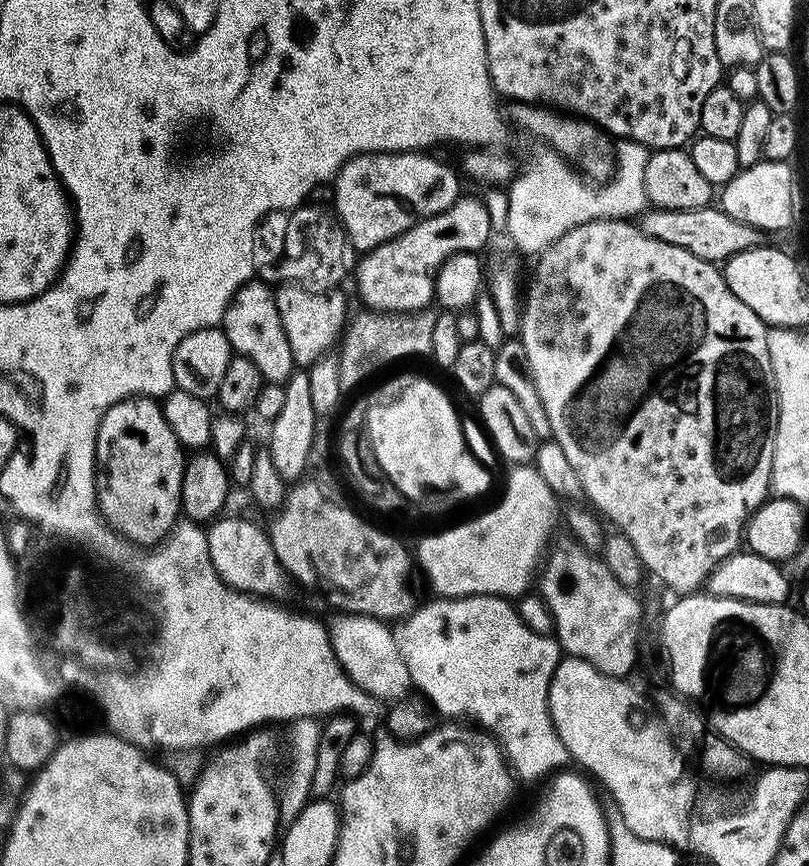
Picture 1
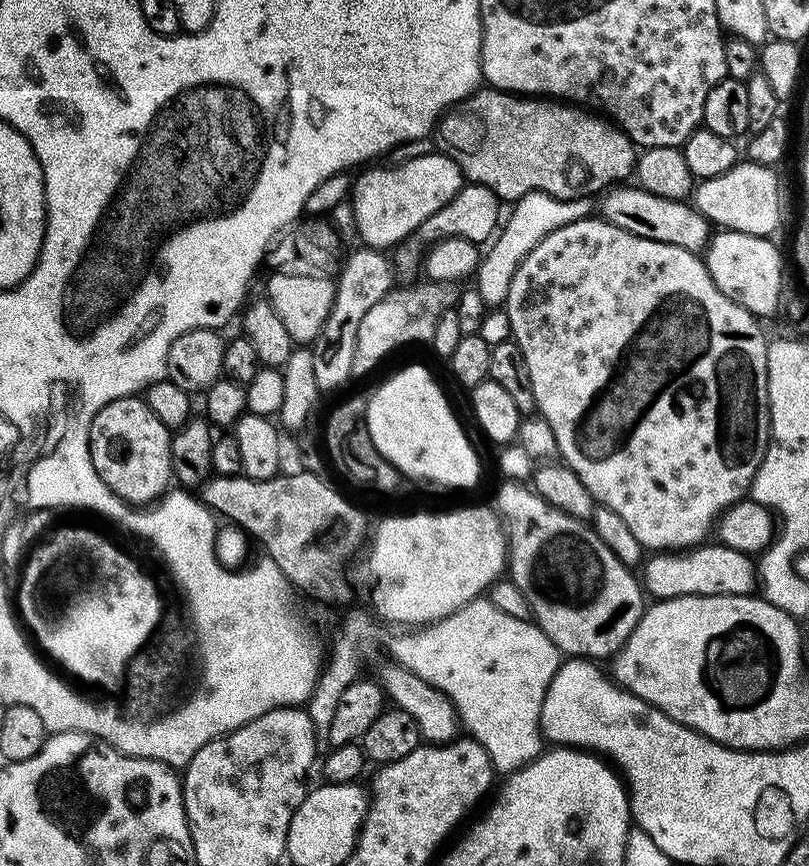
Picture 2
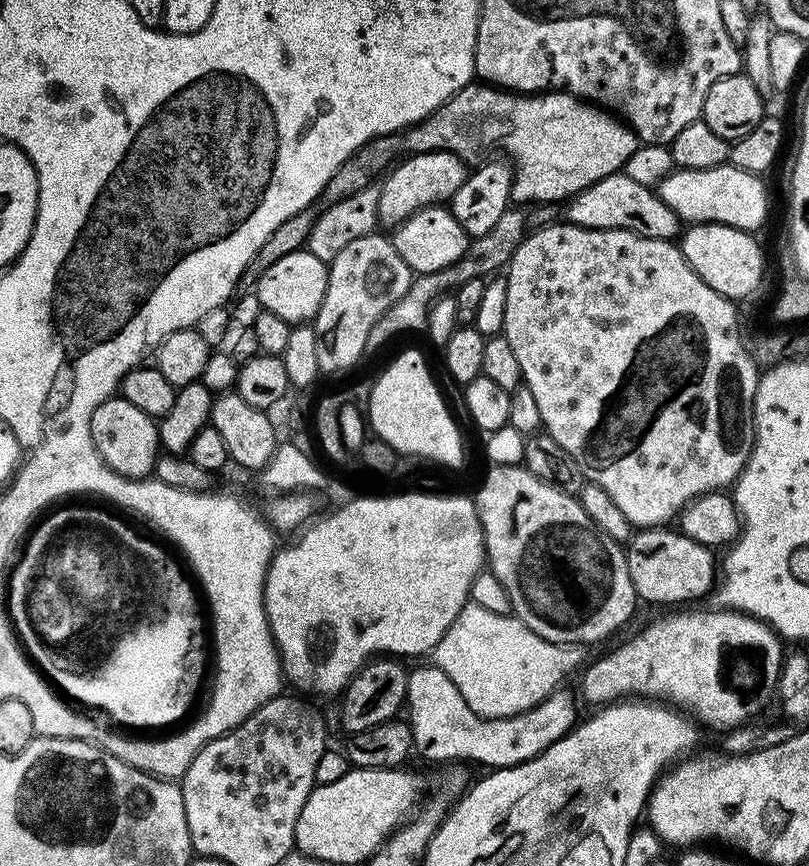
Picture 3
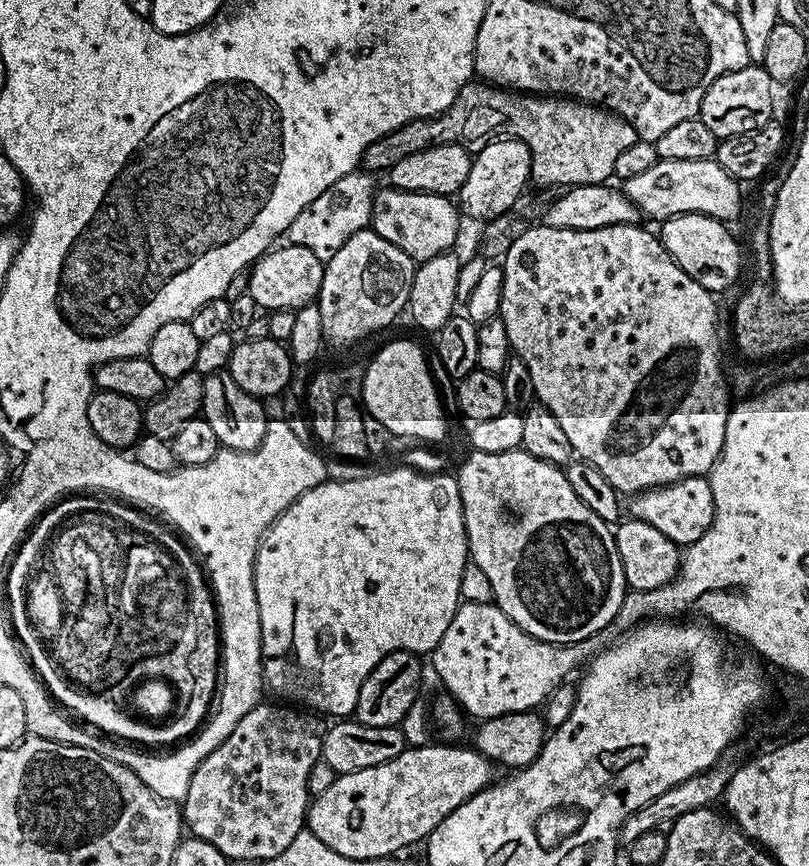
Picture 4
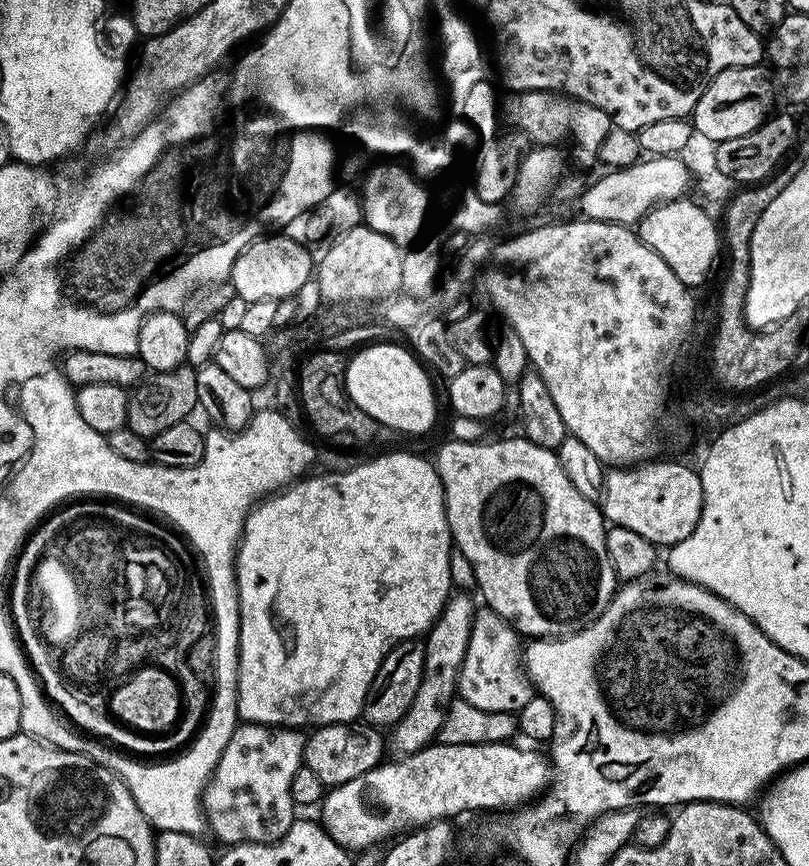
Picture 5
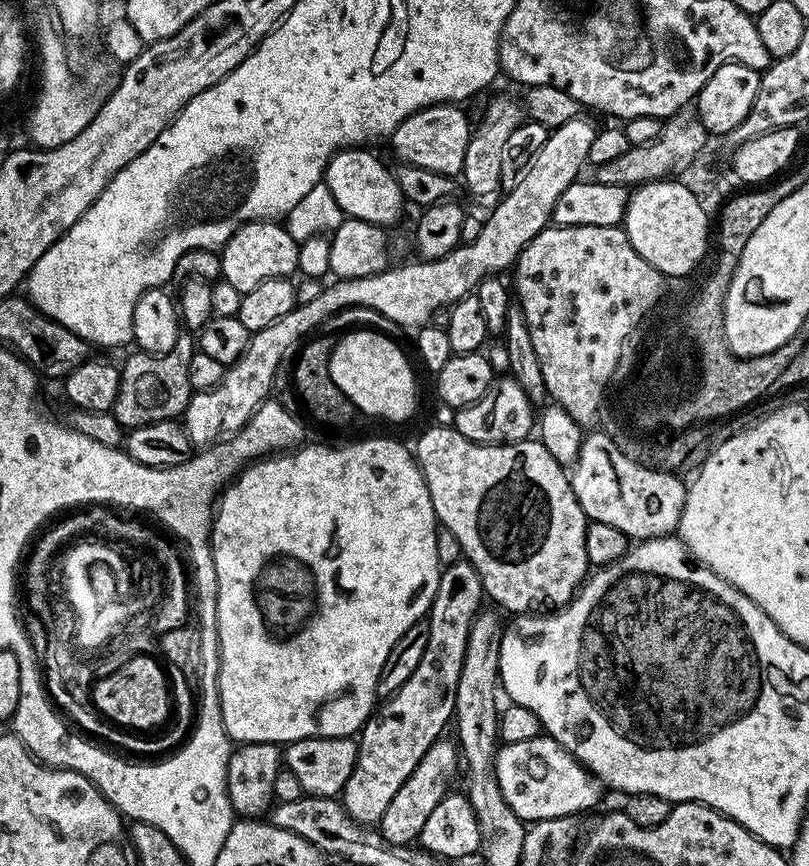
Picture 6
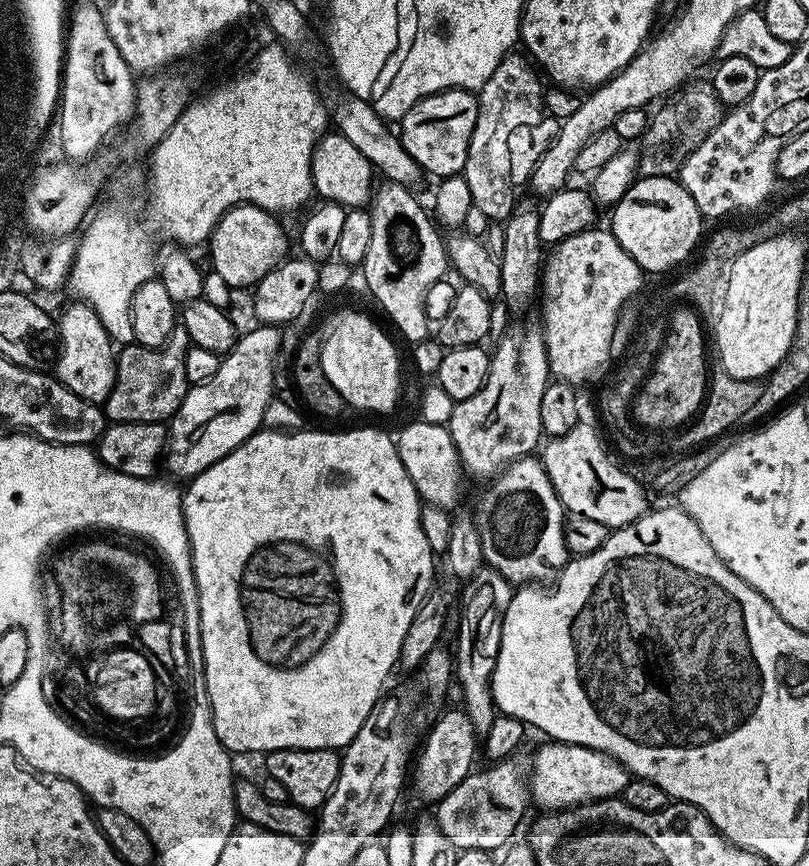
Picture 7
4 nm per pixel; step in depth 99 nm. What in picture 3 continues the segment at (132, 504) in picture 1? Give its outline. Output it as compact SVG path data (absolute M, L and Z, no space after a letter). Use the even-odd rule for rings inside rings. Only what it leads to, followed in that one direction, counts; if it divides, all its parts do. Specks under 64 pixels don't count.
M123 398L102 402L90 418L90 434L96 452L118 474L132 480L143 480L153 475L156 457L161 455L160 429L157 421L147 416L138 406Z

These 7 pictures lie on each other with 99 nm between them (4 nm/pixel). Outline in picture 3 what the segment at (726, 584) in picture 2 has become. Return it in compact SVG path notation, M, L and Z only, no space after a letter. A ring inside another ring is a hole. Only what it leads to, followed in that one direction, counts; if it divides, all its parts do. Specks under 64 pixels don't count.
M661 526L659 528L642 528L639 529L639 531L635 533L635 535L633 535L631 540L627 541L626 555L628 557L628 569L630 570L630 582L634 586L634 590L636 591L637 597L639 597L639 599L643 601L643 603L645 600L645 602L648 604L680 604L676 606L684 606L687 605L684 604L687 602L687 600L696 600L699 598L699 596L706 595L707 592L709 595L709 593L713 591L714 585L717 583L718 580L718 556L716 556L717 553L713 551L713 549L708 548L704 544L699 544L698 542L694 542L694 538L690 538L689 536L684 535L683 532L679 530L673 530L673 532L671 532L672 530L673 529L668 526Z

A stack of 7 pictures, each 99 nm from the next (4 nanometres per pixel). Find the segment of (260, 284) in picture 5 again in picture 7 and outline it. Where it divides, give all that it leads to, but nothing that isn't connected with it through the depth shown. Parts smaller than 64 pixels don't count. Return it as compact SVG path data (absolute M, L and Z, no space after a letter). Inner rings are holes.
M238 204L235 208L229 208L216 223L216 229L210 237L210 268L211 271L220 274L232 290L255 286L273 266L285 259L284 232L276 220L279 219L265 208L253 204Z

